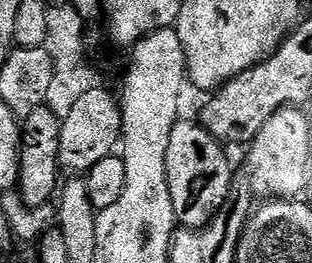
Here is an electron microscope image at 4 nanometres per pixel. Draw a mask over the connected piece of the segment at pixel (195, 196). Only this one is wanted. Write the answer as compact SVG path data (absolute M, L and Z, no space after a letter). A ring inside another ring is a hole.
M181 118L171 130L171 142L167 142L167 186L171 190L171 206L180 227L205 227L225 204L235 168L233 164L229 165L224 151L221 141L200 123L193 121L192 124Z

